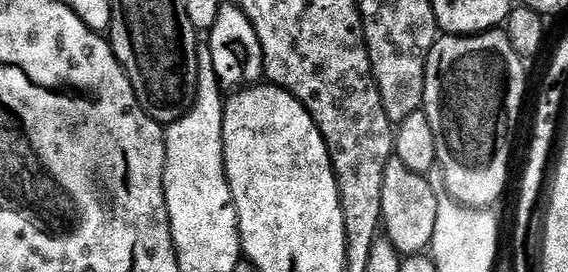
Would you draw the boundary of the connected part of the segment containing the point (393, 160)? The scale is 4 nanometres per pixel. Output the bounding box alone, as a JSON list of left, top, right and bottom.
[382,155,436,255]

